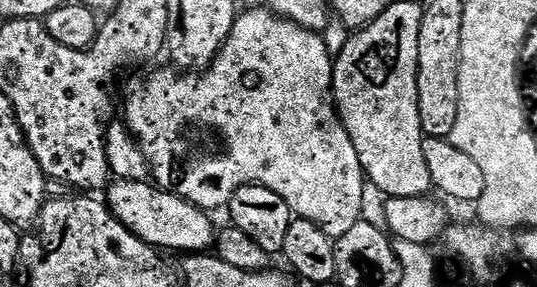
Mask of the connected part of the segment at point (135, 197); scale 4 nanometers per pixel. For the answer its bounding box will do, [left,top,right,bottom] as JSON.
[107,181,215,253]

